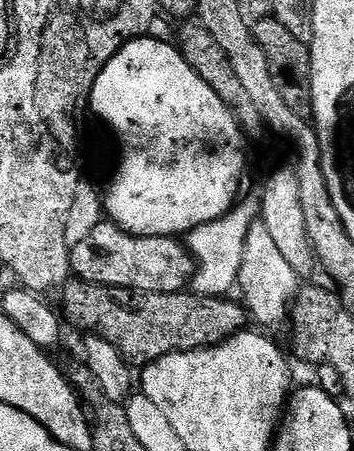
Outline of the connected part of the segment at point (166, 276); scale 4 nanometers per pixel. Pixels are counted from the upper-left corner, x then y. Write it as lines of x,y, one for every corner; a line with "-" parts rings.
103,223
69,250
69,268
74,278
114,289
138,289
140,293
179,293
194,280
195,262
188,244
177,237
137,237
116,223

